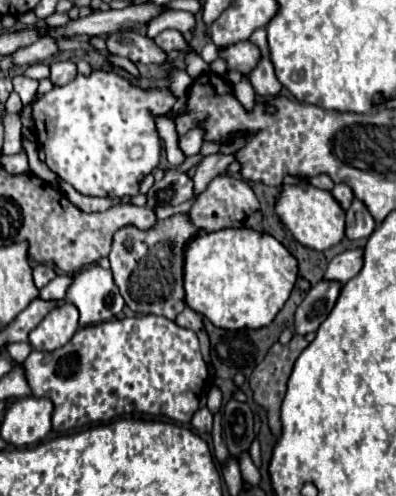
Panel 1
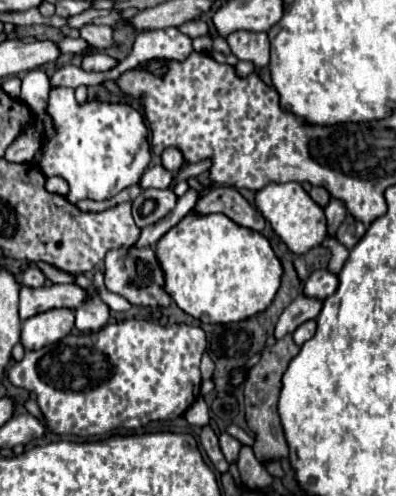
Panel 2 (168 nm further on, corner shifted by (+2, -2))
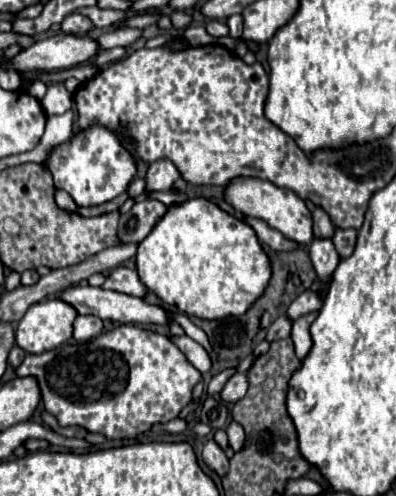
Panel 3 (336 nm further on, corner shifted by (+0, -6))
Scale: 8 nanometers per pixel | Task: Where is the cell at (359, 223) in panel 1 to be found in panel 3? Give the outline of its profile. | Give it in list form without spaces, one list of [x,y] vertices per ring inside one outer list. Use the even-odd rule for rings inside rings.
[[[337,228],[335,234],[333,234],[333,242],[335,242],[335,248],[337,248],[339,256],[347,258],[347,256],[353,254],[353,248],[357,244],[357,230],[353,230],[353,228],[345,228],[345,230]]]

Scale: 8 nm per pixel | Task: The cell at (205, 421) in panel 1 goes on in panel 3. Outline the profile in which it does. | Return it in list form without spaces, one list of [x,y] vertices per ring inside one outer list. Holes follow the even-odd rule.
[[[207,440],[205,448],[203,448],[203,460],[219,476],[225,476],[227,470],[229,470],[229,460],[227,460],[225,452],[219,448],[219,444],[215,440]]]

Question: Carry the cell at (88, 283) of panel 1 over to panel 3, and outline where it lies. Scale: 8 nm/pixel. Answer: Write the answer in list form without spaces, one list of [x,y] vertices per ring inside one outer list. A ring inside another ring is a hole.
[[[77,316],[75,324],[73,324],[73,338],[77,342],[85,342],[85,340],[99,336],[101,330],[103,330],[101,318],[97,318],[97,316]]]

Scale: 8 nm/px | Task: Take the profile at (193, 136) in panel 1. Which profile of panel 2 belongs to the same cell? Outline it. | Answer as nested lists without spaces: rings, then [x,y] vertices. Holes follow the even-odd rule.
[[[167,148],[167,150],[161,154],[161,164],[163,164],[165,170],[175,172],[175,170],[181,168],[181,164],[183,164],[183,156],[181,156],[181,152],[179,152],[177,148]]]

